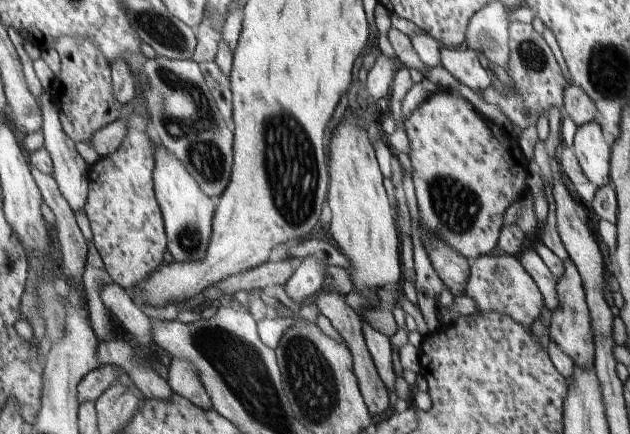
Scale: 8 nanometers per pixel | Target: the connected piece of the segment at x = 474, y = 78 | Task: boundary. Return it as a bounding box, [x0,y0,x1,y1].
[438,45,493,97]

